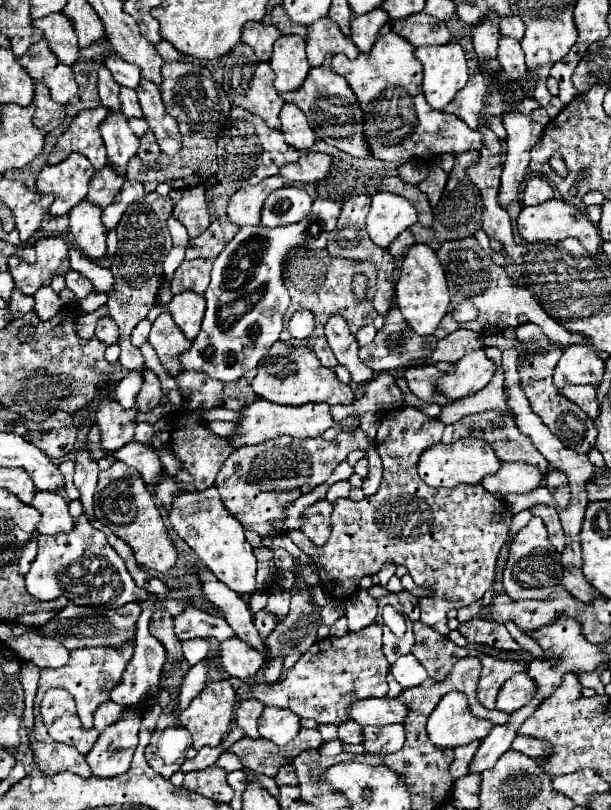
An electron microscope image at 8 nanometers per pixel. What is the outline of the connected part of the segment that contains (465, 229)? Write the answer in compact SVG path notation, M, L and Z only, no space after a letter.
M466 151L466 153L460 153L460 155L454 157L454 167L448 173L448 185L446 185L446 189L442 193L442 199L434 207L434 223L432 223L432 227L426 229L420 223L416 223L410 229L412 235L414 235L414 239L416 239L416 243L426 243L434 251L438 251L442 243L452 241L452 239L470 237L482 225L482 201L480 201L480 193L474 187L474 183L470 181L470 177L466 175L466 167L470 167L476 161L478 161L478 153L476 151Z

